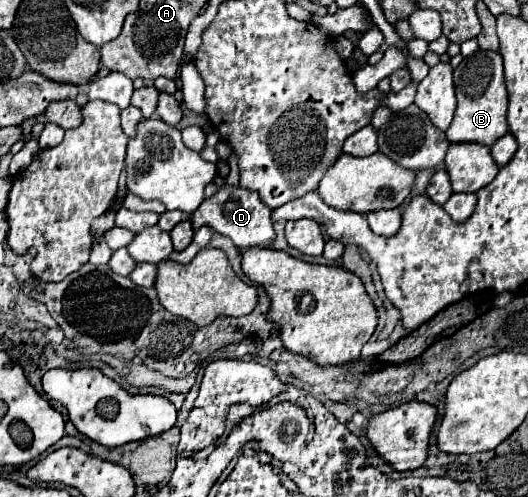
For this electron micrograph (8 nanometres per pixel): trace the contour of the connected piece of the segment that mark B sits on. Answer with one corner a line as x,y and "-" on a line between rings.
478,49
454,69
454,87
458,97
458,109
446,137
450,143
480,143
492,147
494,141
508,133
506,111
508,111
508,91
504,83
502,57
496,51

